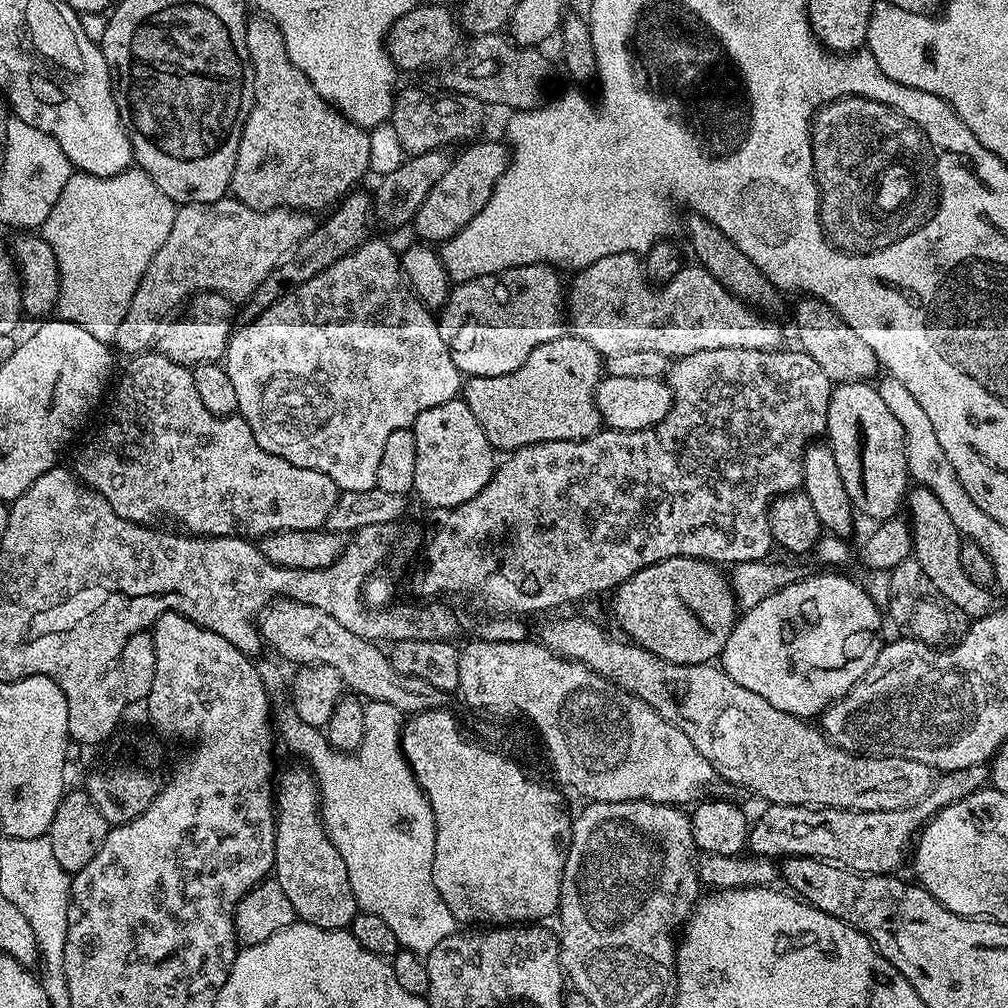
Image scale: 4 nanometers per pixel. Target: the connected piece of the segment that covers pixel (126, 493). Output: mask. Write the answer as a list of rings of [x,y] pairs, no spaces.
[[[149,350],[133,355],[132,360],[124,368],[124,373],[115,381],[116,401],[108,408],[108,421],[100,428],[96,440],[92,440],[84,448],[84,460],[80,460],[74,467],[77,477],[82,478],[87,487],[100,493],[102,499],[107,502],[122,518],[126,518],[135,524],[151,525],[152,516],[169,516],[172,520],[177,520],[181,524],[179,527],[185,533],[198,536],[243,536],[245,538],[263,538],[271,536],[274,532],[289,532],[290,530],[314,530],[323,529],[326,518],[330,510],[334,510],[334,502],[338,495],[338,489],[335,482],[326,478],[318,470],[306,470],[302,466],[294,466],[286,462],[286,458],[278,458],[262,446],[254,438],[250,426],[245,422],[244,417],[239,414],[231,416],[215,416],[202,406],[202,398],[198,398],[198,389],[194,387],[194,378],[192,377],[192,368],[174,362],[166,358],[158,350]]]

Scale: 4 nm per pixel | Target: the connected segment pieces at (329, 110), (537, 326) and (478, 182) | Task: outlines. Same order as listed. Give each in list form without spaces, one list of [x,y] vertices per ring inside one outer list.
[[[260,14],[249,19],[246,26],[246,50],[254,70],[254,98],[250,114],[242,126],[242,138],[238,142],[231,195],[250,206],[250,210],[259,212],[290,208],[316,214],[319,208],[331,209],[349,195],[359,185],[356,183],[369,171],[369,133],[359,128],[353,120],[347,120],[337,108],[321,98],[318,90],[314,90],[310,78],[306,78],[306,74],[302,74],[302,70],[290,62],[290,54],[286,54],[286,42],[276,23],[267,16]]]
[[[523,264],[517,268],[507,268],[501,272],[495,272],[493,276],[483,276],[482,278],[474,278],[468,280],[464,284],[457,284],[448,293],[447,300],[444,301],[438,312],[438,323],[440,333],[442,334],[442,342],[446,342],[446,350],[450,350],[450,358],[454,358],[454,366],[458,366],[458,370],[465,376],[501,376],[502,374],[510,374],[514,370],[518,370],[518,366],[522,366],[522,362],[526,362],[526,358],[530,358],[530,353],[538,350],[538,346],[542,346],[542,342],[550,342],[554,338],[565,335],[566,332],[566,284],[560,281],[561,273],[557,271],[551,264]]]
[[[484,140],[481,144],[476,143],[469,143],[463,149],[465,152],[453,159],[450,170],[446,170],[446,174],[442,174],[440,181],[434,185],[434,190],[430,190],[426,202],[422,202],[414,221],[414,229],[416,228],[417,234],[421,236],[417,236],[421,241],[443,242],[449,240],[476,217],[478,210],[482,210],[482,206],[486,206],[486,202],[490,202],[490,198],[494,194],[494,186],[508,168],[510,148],[507,143],[499,144],[496,140]]]

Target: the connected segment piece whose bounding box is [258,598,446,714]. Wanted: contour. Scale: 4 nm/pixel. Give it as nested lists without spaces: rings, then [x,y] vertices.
[[[276,598],[260,613],[258,627],[261,641],[267,647],[269,644],[282,659],[289,660],[292,666],[334,666],[345,685],[349,689],[357,688],[352,690],[359,693],[365,701],[377,700],[392,704],[401,714],[430,712],[445,707],[445,692],[430,686],[430,682],[422,682],[422,678],[398,674],[392,668],[389,653],[380,649],[383,647],[364,636],[354,634],[354,630],[346,630],[346,626],[342,626],[338,618],[326,614],[326,610],[299,604],[296,600]]]

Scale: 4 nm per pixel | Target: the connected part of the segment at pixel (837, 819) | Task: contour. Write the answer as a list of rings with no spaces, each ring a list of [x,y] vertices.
[[[979,764],[978,766],[966,766],[962,770],[954,770],[953,772],[945,772],[937,779],[932,786],[932,791],[929,792],[925,800],[918,801],[914,806],[903,808],[902,810],[886,810],[885,812],[851,812],[850,810],[842,810],[841,808],[803,808],[802,806],[794,806],[793,804],[768,804],[765,807],[765,812],[760,817],[755,817],[754,823],[748,829],[747,851],[751,855],[766,856],[769,858],[783,858],[786,856],[813,856],[816,860],[826,860],[834,864],[841,865],[846,868],[851,868],[854,872],[861,874],[892,874],[897,871],[896,867],[904,860],[904,855],[909,855],[910,849],[913,847],[914,841],[917,839],[918,833],[923,829],[924,825],[932,819],[936,813],[940,812],[946,806],[950,806],[954,802],[958,802],[962,798],[966,798],[970,794],[980,791],[985,787],[990,780],[990,768],[988,764]]]

